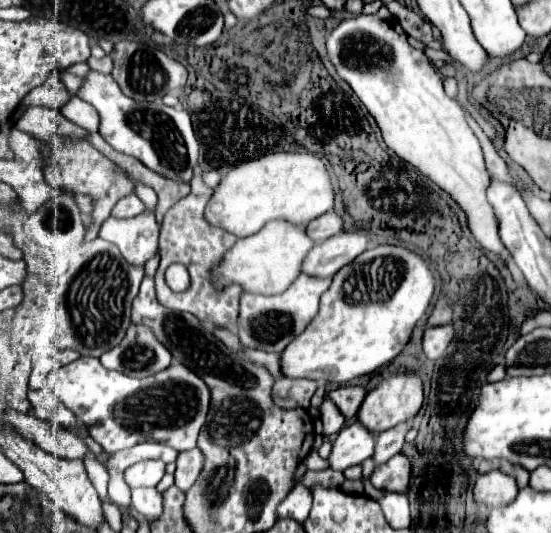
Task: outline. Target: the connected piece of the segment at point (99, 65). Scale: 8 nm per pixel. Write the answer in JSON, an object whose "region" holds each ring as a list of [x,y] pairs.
{"region":[[[104,56],[104,58],[100,58],[100,60],[90,58],[88,64],[90,64],[92,70],[102,72],[102,74],[110,74],[110,70],[112,70],[112,58],[110,58],[110,56]]]}

